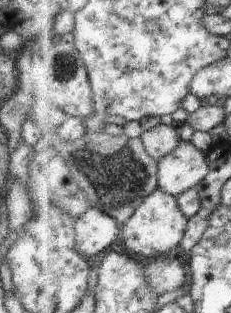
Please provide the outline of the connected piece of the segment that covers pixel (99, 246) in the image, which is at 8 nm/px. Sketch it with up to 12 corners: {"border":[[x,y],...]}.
{"border":[[91,207],[76,220],[76,249],[97,262],[122,228]]}

